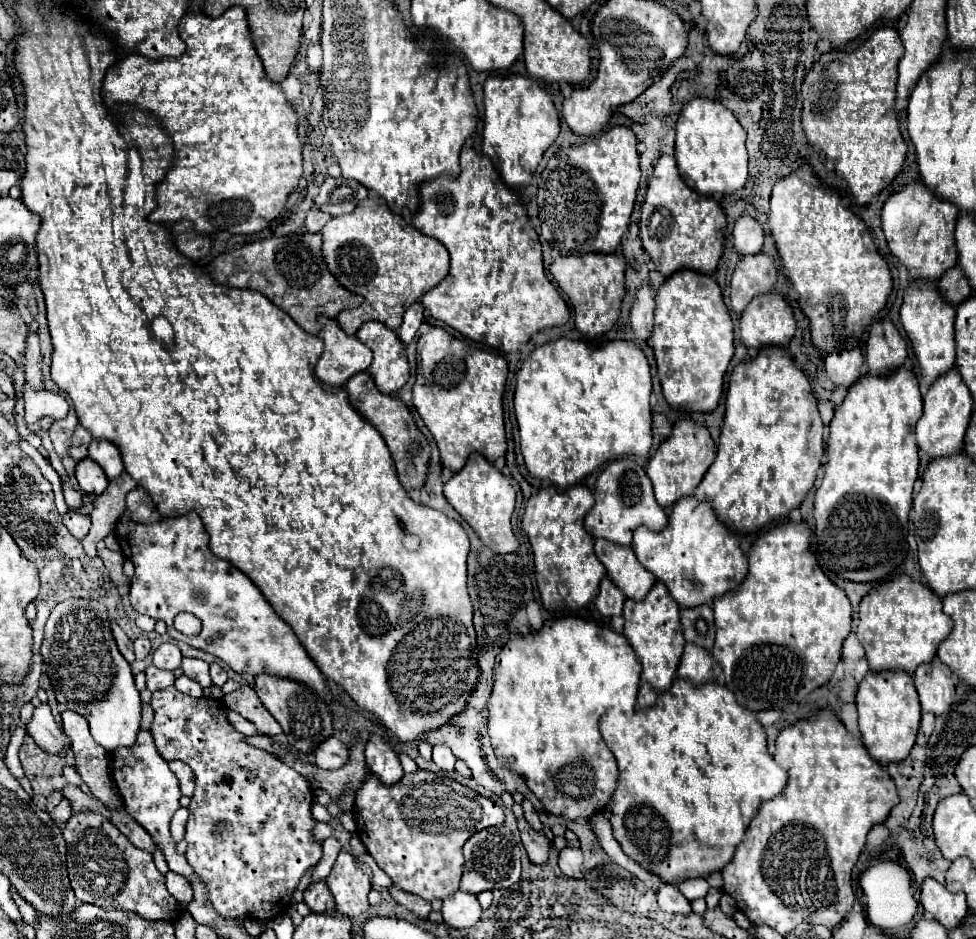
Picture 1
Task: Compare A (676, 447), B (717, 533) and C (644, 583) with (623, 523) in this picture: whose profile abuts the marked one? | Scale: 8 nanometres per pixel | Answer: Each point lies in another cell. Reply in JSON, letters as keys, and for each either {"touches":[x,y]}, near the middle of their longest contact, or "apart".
{"A":{"touches":[652,490]},"B":{"touches":[650,528]},"C":{"touches":[613,542]}}

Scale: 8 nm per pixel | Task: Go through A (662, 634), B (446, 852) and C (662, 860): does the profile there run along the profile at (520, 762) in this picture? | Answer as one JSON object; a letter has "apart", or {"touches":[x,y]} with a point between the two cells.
{"A":{"touches":[634,655]},"B":"apart","C":{"touches":[607,745]}}

